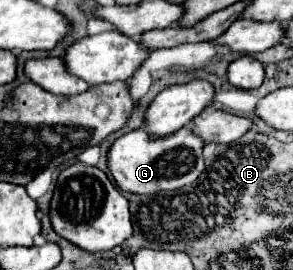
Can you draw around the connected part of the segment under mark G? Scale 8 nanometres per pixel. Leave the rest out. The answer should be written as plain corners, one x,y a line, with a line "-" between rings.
182,128
166,138
150,138
146,130
132,130
120,136
108,150
108,170
122,192
132,194
156,194
166,190
178,190
192,184
204,170
202,158
204,142
190,134
190,128

